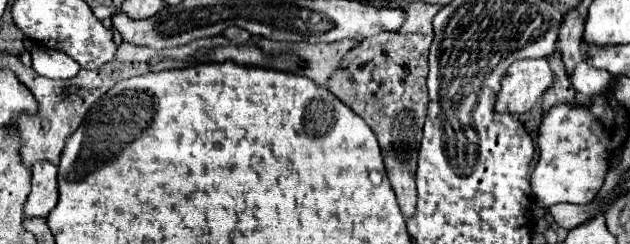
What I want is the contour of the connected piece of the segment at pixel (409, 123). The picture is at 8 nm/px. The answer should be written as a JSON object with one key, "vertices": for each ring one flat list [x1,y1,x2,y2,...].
{"vertices":[[380,32,372,38,360,40,340,60,338,70,328,78,328,90,346,102,376,134,386,174,396,194,402,214,408,218,416,210,416,158,422,140,422,126,428,112,428,50,432,36]]}

